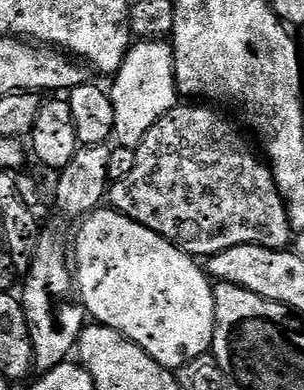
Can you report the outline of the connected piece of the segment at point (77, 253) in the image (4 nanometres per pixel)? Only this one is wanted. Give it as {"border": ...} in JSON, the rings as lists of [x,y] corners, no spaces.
{"border":[[[111,208],[94,210],[81,222],[84,223],[81,224],[80,231],[76,234],[76,246],[74,242],[74,273],[76,275],[76,288],[80,292],[81,300],[84,301],[87,317],[93,323],[114,328],[122,336],[126,336],[131,342],[138,344],[154,360],[158,360],[158,364],[162,364],[167,370],[173,372],[179,371],[181,366],[185,366],[186,363],[209,353],[216,331],[216,309],[214,308],[214,286],[205,267],[191,254],[179,250],[173,242],[167,242],[162,236],[150,232],[150,228],[142,228],[142,224],[130,220],[125,214],[119,214],[118,211]]]}

